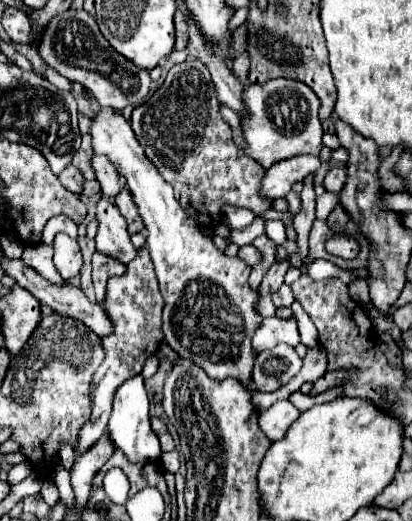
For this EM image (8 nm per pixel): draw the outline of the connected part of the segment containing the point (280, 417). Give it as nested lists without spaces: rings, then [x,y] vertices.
[[[282,400],[282,402],[276,402],[272,404],[266,412],[260,414],[258,422],[260,422],[260,428],[262,432],[272,440],[282,440],[288,432],[288,428],[292,426],[292,422],[300,416],[300,412],[296,410],[296,406],[290,402],[290,400]]]

